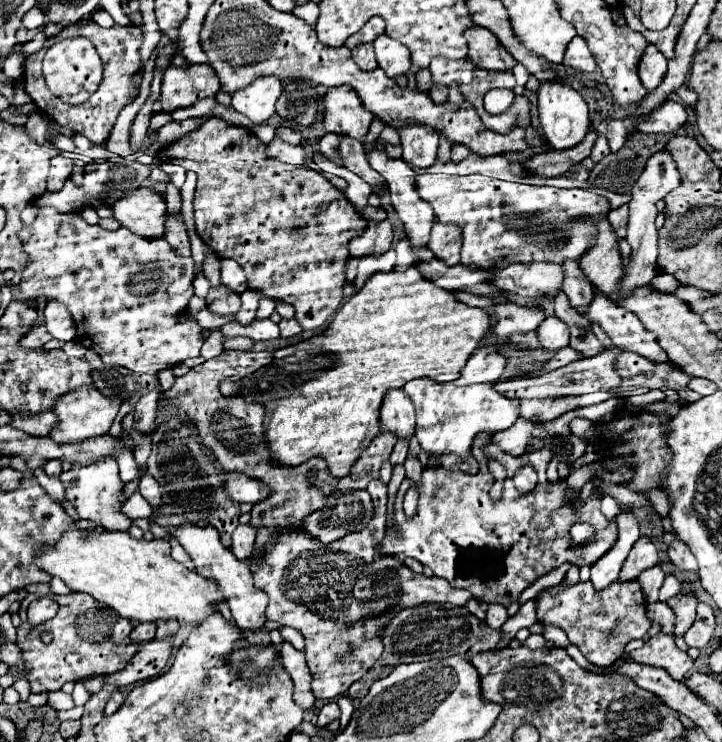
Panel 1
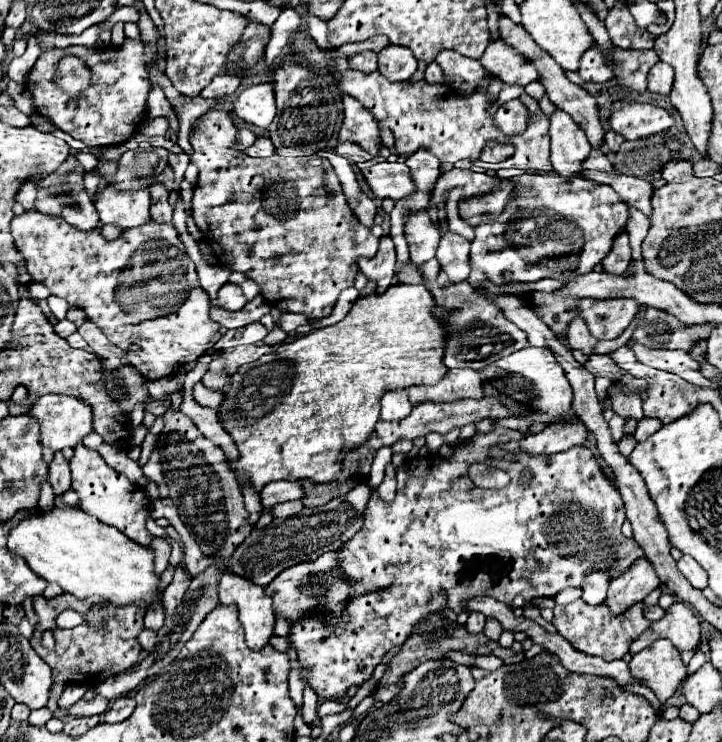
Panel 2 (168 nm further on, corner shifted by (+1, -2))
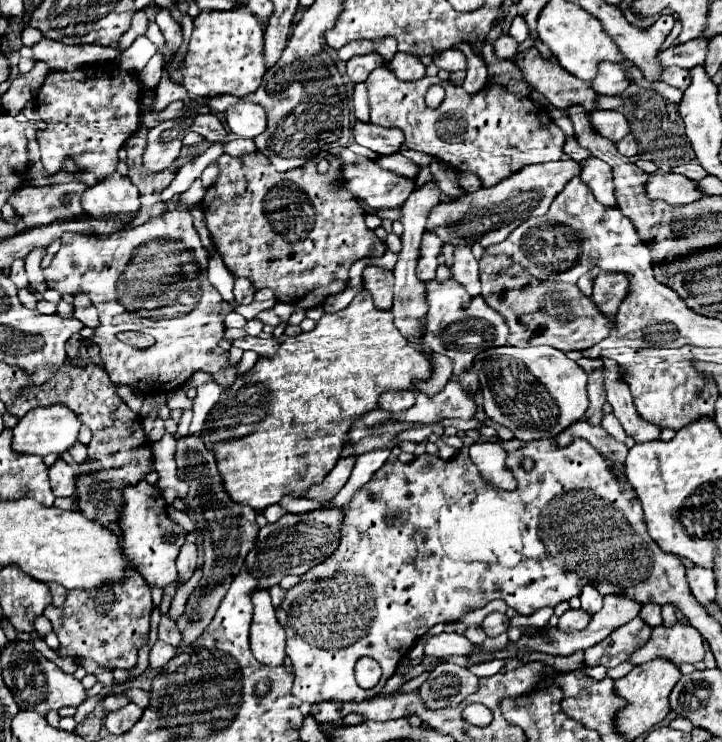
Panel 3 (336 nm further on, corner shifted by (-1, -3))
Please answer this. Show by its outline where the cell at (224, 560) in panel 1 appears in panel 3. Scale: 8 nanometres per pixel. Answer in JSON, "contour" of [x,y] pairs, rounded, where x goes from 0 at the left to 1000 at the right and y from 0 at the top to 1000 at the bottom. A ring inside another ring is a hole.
{"contour":[[[350,795],[350,838],[348,838],[348,879],[370,898],[386,898],[395,887],[395,849],[384,838],[375,817],[373,795]]]}

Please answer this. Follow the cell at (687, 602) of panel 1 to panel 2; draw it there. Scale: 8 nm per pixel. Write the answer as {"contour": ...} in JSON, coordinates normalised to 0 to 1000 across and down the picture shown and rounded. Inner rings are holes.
{"contour":[[[932,813],[916,837],[907,837],[874,867],[874,883],[899,872],[907,861],[927,861],[940,877],[963,877],[971,850],[960,821],[949,813]]]}

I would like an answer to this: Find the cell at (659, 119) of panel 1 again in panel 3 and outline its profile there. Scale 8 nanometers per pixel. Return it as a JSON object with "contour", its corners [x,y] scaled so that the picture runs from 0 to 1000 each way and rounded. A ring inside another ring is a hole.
{"contour":[[[821,148],[816,154],[819,164],[821,164],[821,173],[849,189],[849,191],[857,191],[863,183],[868,183],[874,175],[877,175],[877,164],[868,162],[860,151],[855,148]]]}

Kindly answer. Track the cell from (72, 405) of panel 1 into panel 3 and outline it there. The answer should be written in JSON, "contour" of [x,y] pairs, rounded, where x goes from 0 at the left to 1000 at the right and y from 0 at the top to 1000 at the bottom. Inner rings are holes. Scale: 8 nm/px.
{"contour":[[[84,544],[51,547],[40,553],[18,577],[18,606],[32,612],[54,612],[54,615],[62,615],[71,609],[84,612],[96,606],[101,596],[107,596],[109,577],[112,577],[112,566],[93,547],[84,547]]]}

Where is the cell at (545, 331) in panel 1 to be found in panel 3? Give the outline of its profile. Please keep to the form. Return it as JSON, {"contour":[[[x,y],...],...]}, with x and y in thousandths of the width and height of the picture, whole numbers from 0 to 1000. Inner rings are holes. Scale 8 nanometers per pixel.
{"contour":[[[763,466],[672,469],[661,477],[655,499],[663,504],[675,561],[711,580],[719,593],[766,593],[788,571],[805,566],[816,547],[810,499]]]}

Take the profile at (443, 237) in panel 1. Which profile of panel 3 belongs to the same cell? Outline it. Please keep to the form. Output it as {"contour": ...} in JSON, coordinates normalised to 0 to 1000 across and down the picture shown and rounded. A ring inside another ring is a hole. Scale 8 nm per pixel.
{"contour":[[[630,332],[627,340],[627,356],[625,356],[625,369],[627,375],[644,385],[644,391],[652,399],[666,396],[666,380],[663,380],[663,367],[661,367],[661,350],[652,342],[652,332]]]}

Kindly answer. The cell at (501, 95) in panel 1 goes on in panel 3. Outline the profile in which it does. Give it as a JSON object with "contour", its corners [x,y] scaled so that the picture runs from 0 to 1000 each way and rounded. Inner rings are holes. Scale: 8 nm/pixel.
{"contour":[[[528,89],[528,92],[517,94],[517,100],[511,100],[506,113],[508,113],[508,124],[511,124],[514,162],[519,167],[558,175],[558,181],[561,181],[558,197],[561,199],[594,208],[594,210],[600,210],[616,221],[625,221],[633,229],[658,232],[669,243],[669,251],[683,251],[691,243],[702,240],[705,235],[722,229],[730,221],[766,218],[766,216],[777,216],[777,210],[780,210],[777,197],[783,191],[783,181],[766,164],[766,159],[755,151],[747,151],[745,144],[731,131],[711,129],[688,113],[675,113],[666,124],[647,127],[652,132],[652,137],[639,143],[639,156],[636,154],[627,156],[625,148],[619,154],[619,146],[614,143],[614,140],[619,140],[619,135],[611,137],[608,146],[594,146],[589,140],[589,124],[594,116],[605,113],[605,102],[602,105],[589,102],[589,105],[575,108],[575,111],[555,111],[547,105],[547,100],[539,92]]]}

